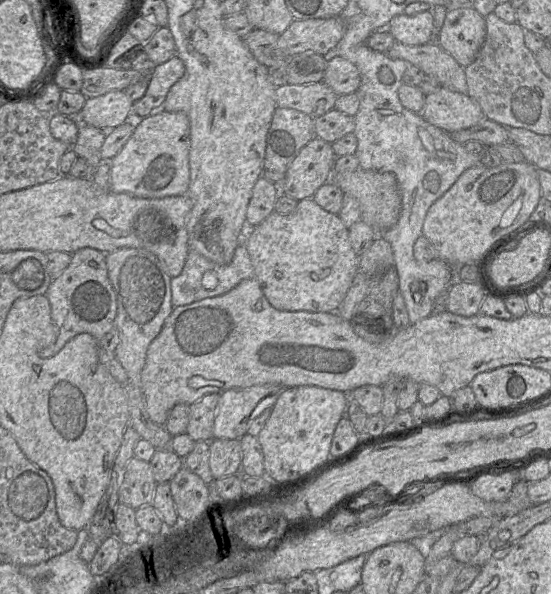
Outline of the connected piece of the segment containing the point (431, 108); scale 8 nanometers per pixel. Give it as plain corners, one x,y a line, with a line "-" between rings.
444,87
425,96
421,115
426,121
446,132
468,129
487,119
479,104
468,94

